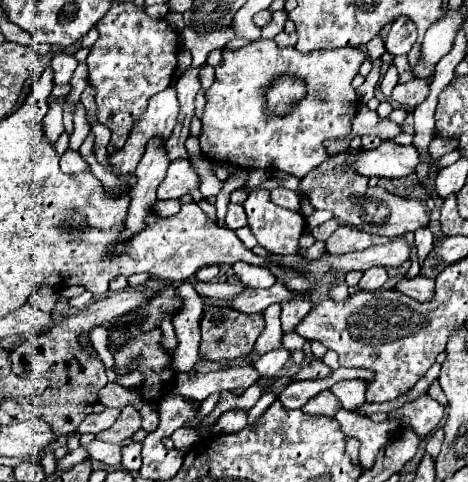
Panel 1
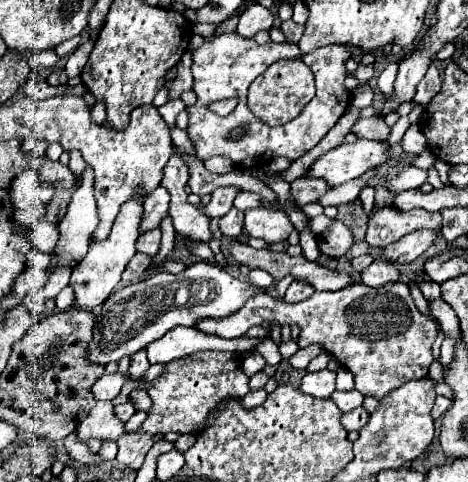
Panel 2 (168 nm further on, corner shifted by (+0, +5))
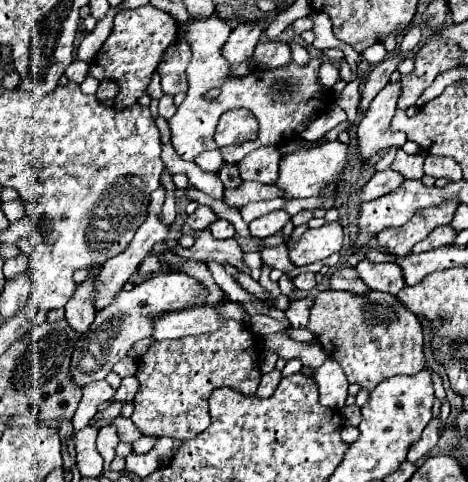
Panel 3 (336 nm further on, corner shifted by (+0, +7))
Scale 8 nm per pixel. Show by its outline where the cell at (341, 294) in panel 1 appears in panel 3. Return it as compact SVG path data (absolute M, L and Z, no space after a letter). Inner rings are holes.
M272 145L260 147L248 153L248 157L244 157L238 163L238 171L242 181L258 181L258 183L272 185L272 181L276 181L278 161L280 161L278 147L272 147Z

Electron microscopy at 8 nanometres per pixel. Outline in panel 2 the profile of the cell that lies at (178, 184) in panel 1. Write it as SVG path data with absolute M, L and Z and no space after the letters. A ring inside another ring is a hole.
M162 185L156 187L156 189L146 197L146 201L144 201L144 223L142 223L142 227L140 227L140 233L150 231L150 229L154 229L154 227L160 225L162 217L164 217L166 211L168 211L168 199L170 199L168 189L164 189Z

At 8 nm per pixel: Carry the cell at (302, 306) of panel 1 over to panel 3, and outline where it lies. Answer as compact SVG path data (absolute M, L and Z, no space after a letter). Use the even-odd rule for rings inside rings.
M302 273L294 279L294 285L296 289L300 291L312 291L316 287L316 279L314 279L314 273Z

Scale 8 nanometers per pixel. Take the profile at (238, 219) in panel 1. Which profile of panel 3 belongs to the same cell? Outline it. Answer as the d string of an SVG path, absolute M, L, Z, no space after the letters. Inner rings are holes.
M218 219L218 221L214 221L212 225L210 225L210 233L216 237L216 239L230 239L230 237L234 237L234 225L232 223L228 223L228 221L224 221L224 219Z

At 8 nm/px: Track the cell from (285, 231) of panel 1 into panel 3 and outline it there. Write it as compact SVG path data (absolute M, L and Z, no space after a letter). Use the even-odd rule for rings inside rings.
M272 211L268 215L262 215L250 223L250 235L258 237L258 239L276 235L282 231L282 227L288 219L290 219L290 215L286 211Z

